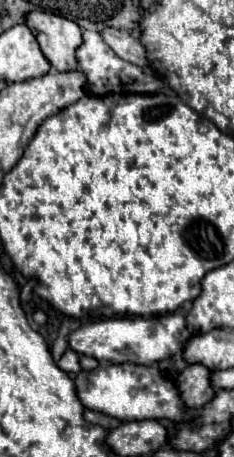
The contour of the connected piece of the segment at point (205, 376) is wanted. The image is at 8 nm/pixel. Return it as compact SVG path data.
M202 364L186 366L180 376L176 378L178 394L186 408L198 410L206 400L214 398L214 388L210 388L210 372L208 368L202 368Z

